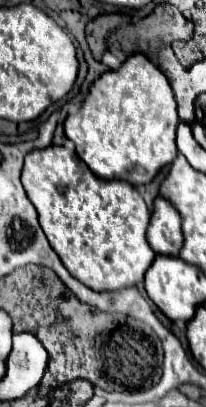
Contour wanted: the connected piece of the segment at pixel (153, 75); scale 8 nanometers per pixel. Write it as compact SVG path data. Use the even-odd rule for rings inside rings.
M134 53L118 69L102 73L90 85L90 91L78 113L70 115L64 121L64 133L70 141L74 141L78 157L92 169L92 173L96 173L96 177L142 185L150 183L158 175L158 171L176 157L178 149L174 137L178 123L180 119L176 115L176 101L168 79L160 69L156 69L156 65L152 65L152 61L148 61L148 57Z

